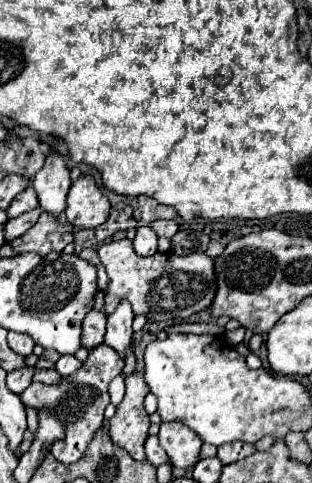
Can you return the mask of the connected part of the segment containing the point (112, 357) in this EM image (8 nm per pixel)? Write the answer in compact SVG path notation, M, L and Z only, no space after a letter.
M99 345L95 349L89 351L87 359L81 363L81 369L61 377L61 381L57 385L47 385L47 383L37 383L33 381L23 393L21 393L21 401L39 411L39 409L51 409L51 413L55 413L59 417L59 421L63 421L65 425L65 437L55 441L55 459L61 463L75 463L83 457L83 451L87 449L87 445L91 443L91 437L95 437L95 433L101 429L103 425L103 411L105 407L111 403L109 397L109 383L113 377L117 377L123 369L123 359L117 355L115 349L111 349L109 345Z

